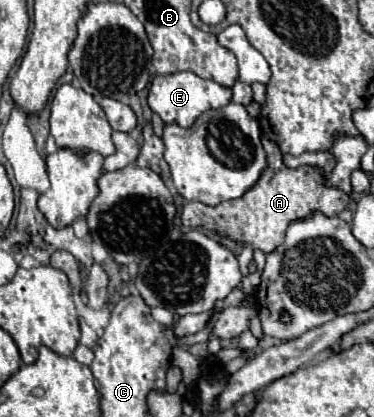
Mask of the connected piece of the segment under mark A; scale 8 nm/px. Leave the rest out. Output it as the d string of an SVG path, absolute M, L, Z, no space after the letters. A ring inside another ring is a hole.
M264 136L262 146L268 156L268 168L254 188L250 188L242 198L222 202L220 206L186 202L180 214L182 224L188 228L204 228L216 232L222 238L226 236L238 242L240 246L250 246L262 250L264 254L270 254L282 244L286 228L294 220L308 218L312 212L320 212L324 216L338 216L342 210L348 208L350 196L338 188L328 188L314 166L300 166L292 170L282 162L282 152L272 140Z

